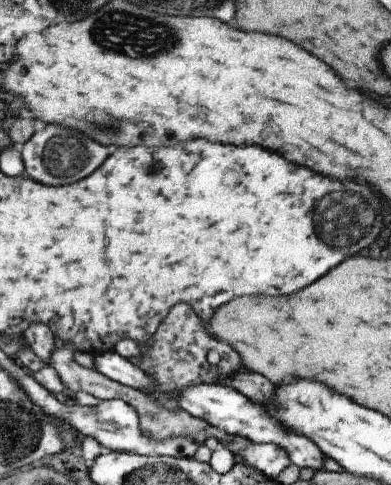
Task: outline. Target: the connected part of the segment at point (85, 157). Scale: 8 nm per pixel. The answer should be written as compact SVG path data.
M42 123L37 127L32 138L20 146L26 177L38 183L56 186L74 184L89 177L102 166L102 163L106 162L106 157L110 155L108 149L110 147L104 147L94 139L88 139L86 135L70 127L62 127L58 123L52 123L52 125Z

